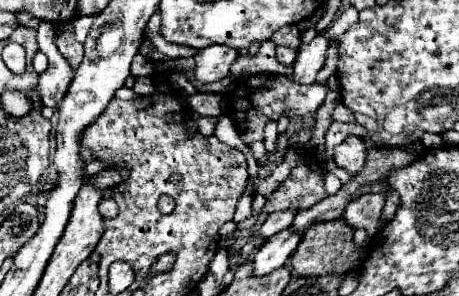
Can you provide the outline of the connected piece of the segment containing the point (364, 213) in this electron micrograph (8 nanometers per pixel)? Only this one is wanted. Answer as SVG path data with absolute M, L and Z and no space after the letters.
M362 194L356 202L350 202L344 212L344 222L352 228L364 228L374 236L380 228L380 212L386 194Z

